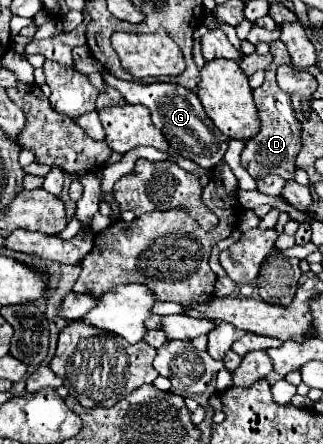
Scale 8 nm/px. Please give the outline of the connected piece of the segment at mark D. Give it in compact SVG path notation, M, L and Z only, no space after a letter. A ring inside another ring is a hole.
M275 40L271 44L271 54L273 54L273 62L265 70L265 82L257 90L253 90L255 104L257 104L259 118L261 118L261 128L253 136L253 140L247 140L247 144L241 152L241 166L255 180L265 174L277 174L283 180L293 180L295 178L295 158L301 148L301 122L295 118L295 110L291 106L287 92L283 92L275 80L277 68L281 64L291 64L291 60L289 60L289 52L281 44L281 40Z

